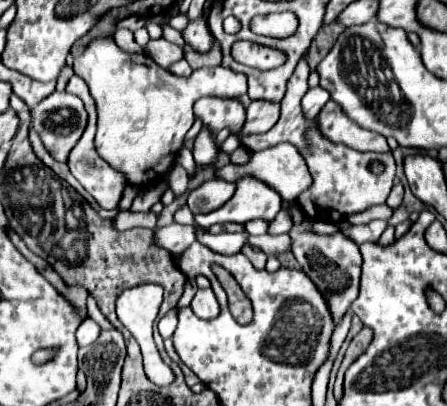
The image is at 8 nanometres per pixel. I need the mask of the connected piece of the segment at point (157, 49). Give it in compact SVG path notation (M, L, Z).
M157 39L157 41L149 41L149 45L145 47L145 53L155 59L161 67L171 67L175 61L183 59L183 49L175 43L169 43L167 39Z

